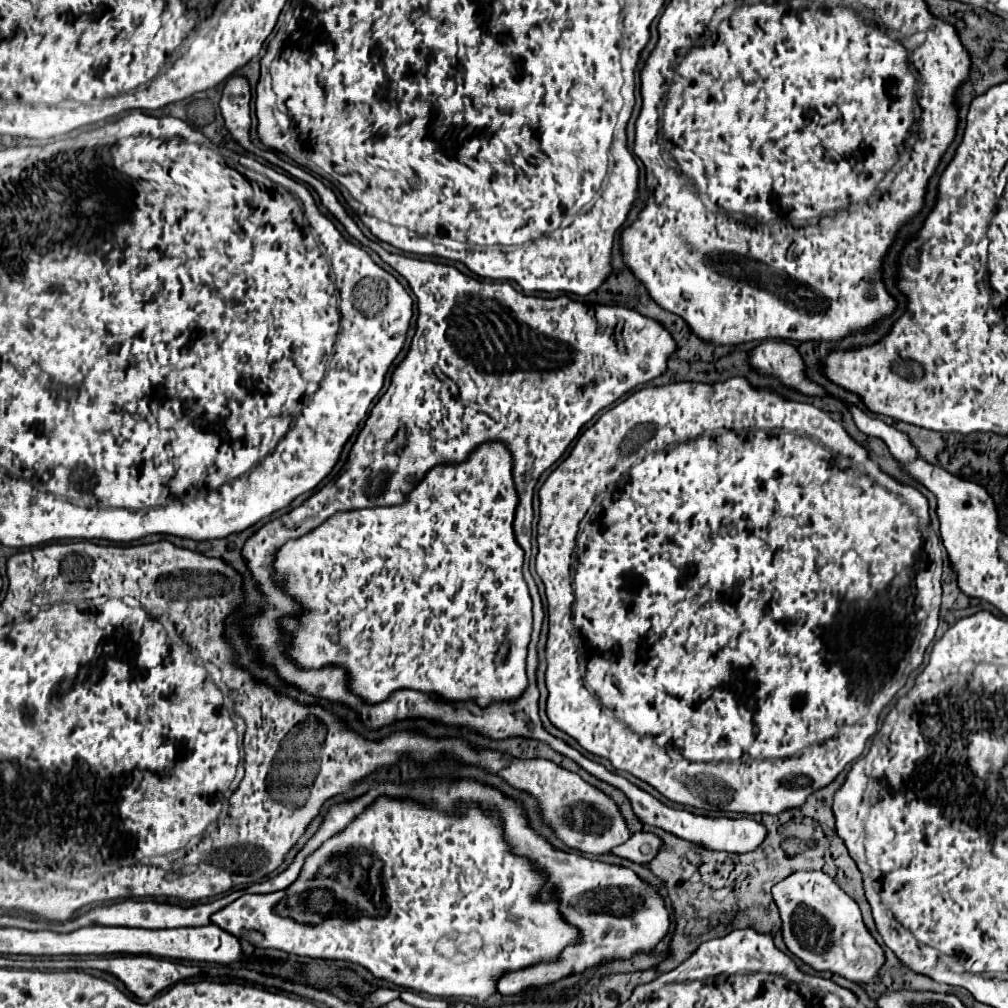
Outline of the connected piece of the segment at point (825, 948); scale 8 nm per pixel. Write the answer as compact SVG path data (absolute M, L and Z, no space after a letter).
M795 872L773 888L773 898L783 920L783 940L797 958L815 970L829 970L853 982L877 984L877 972L881 970L881 964L885 964L885 952L863 924L859 906L825 872Z

